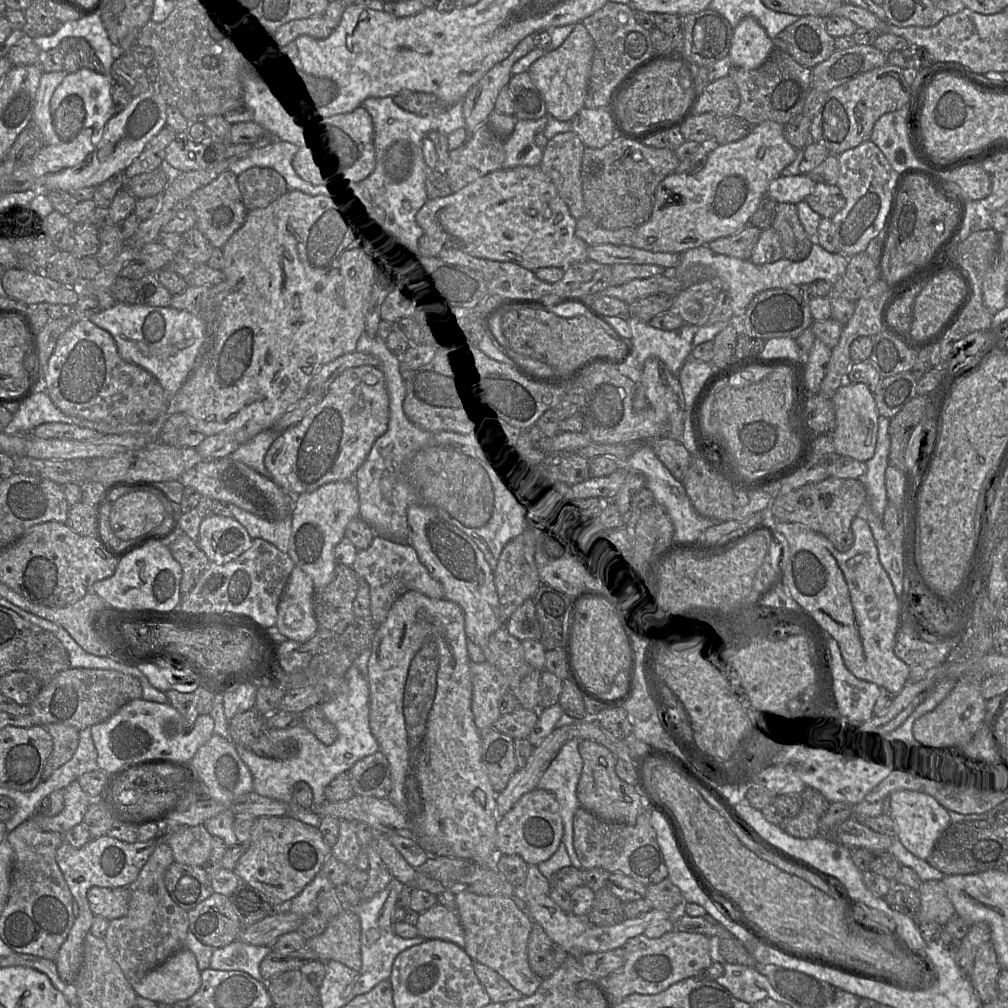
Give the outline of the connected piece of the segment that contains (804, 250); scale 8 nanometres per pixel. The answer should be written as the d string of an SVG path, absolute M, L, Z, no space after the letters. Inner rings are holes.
M777 203L776 215L771 227L780 237L783 258L799 262L809 256L813 241L799 220L796 205Z

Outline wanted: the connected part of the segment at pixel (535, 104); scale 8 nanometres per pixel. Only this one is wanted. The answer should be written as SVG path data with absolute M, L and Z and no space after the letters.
M528 72L512 75L507 86L517 120L537 120L547 116L545 100Z

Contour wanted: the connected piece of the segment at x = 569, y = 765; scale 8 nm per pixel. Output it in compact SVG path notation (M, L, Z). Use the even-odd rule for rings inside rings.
M579 739L567 741L537 784L537 788L553 793L559 803L564 829L562 842L575 868L582 868L573 845L573 816L580 807L577 785L583 768L583 760L578 751L579 743Z

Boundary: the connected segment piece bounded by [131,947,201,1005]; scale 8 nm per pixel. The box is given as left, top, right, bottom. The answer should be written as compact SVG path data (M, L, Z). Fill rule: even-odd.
M184 947L140 981L131 984L138 996L173 1005L197 992L201 971L195 955Z

